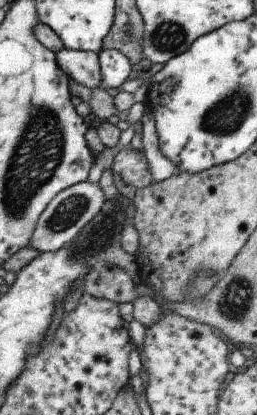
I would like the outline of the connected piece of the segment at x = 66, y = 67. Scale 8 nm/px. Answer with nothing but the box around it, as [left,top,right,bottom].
[54,48,103,89]

